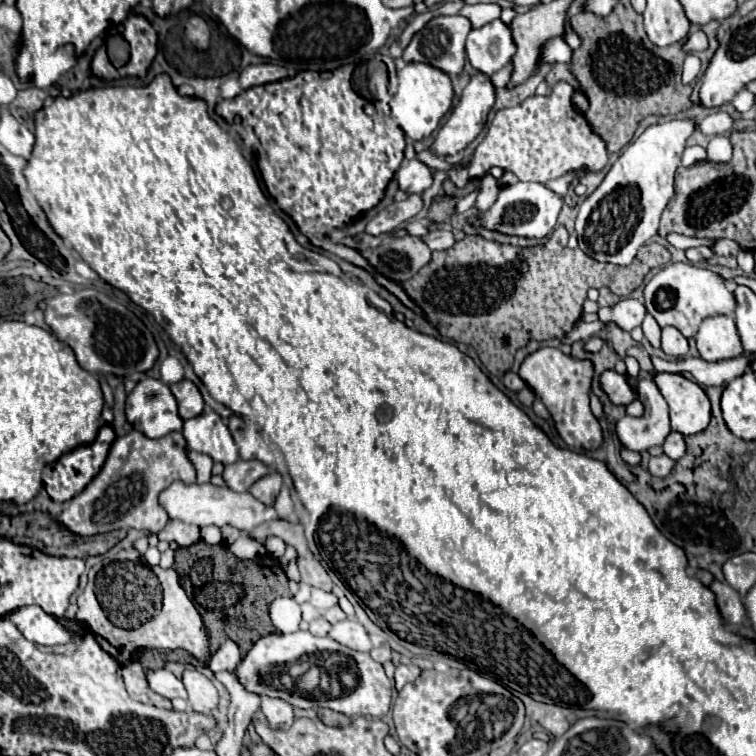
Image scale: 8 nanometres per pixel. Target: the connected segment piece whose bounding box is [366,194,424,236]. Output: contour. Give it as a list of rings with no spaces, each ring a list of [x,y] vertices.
[[[410,194],[406,200],[402,202],[392,202],[390,206],[386,206],[380,214],[376,214],[368,226],[366,232],[372,236],[384,234],[384,232],[392,232],[396,230],[400,224],[404,224],[406,220],[414,218],[420,210],[422,210],[424,202],[422,202],[422,194]]]

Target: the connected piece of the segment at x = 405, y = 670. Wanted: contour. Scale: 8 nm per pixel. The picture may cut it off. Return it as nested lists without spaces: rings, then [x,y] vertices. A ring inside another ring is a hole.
[[[400,664],[396,668],[396,674],[394,674],[396,690],[402,690],[408,682],[414,682],[420,674],[422,674],[422,670],[418,666],[414,666],[414,664]]]

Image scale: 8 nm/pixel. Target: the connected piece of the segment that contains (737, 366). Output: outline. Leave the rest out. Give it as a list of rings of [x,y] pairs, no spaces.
[[[746,354],[734,360],[722,362],[706,362],[702,358],[680,358],[680,360],[662,360],[652,356],[652,364],[656,372],[672,372],[672,374],[690,374],[700,386],[726,386],[734,378],[742,376],[748,370],[750,358]]]

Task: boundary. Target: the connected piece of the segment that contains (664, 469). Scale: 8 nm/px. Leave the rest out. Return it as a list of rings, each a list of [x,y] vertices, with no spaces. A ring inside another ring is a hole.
[[[662,454],[662,456],[658,456],[658,458],[650,458],[650,462],[648,462],[648,472],[650,472],[652,476],[664,478],[664,476],[670,474],[672,466],[674,466],[674,460],[670,460],[666,454]]]

